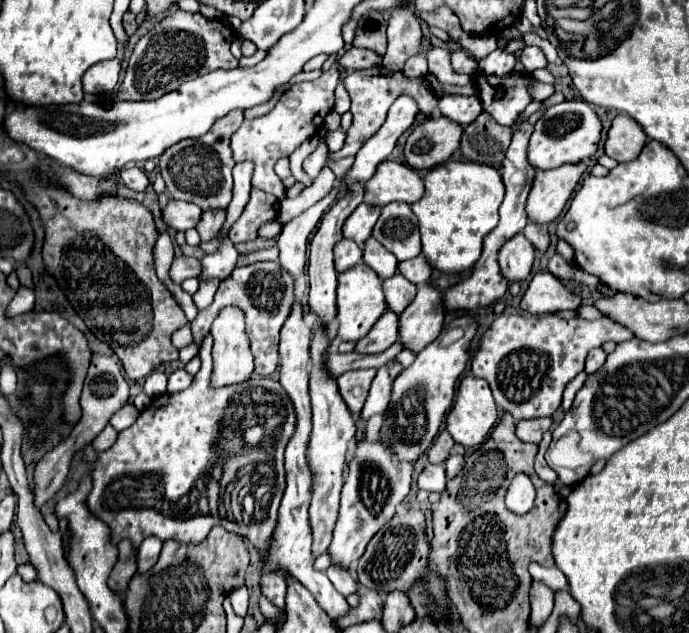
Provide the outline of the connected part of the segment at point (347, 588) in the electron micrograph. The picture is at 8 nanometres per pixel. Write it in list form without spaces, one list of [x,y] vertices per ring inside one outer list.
[[[329,567],[329,569],[327,569],[327,577],[329,577],[331,583],[335,585],[335,589],[337,589],[339,593],[343,593],[345,597],[349,597],[349,595],[353,595],[353,593],[357,591],[357,581],[351,577],[349,571],[343,571],[343,569],[339,569],[339,567]]]

